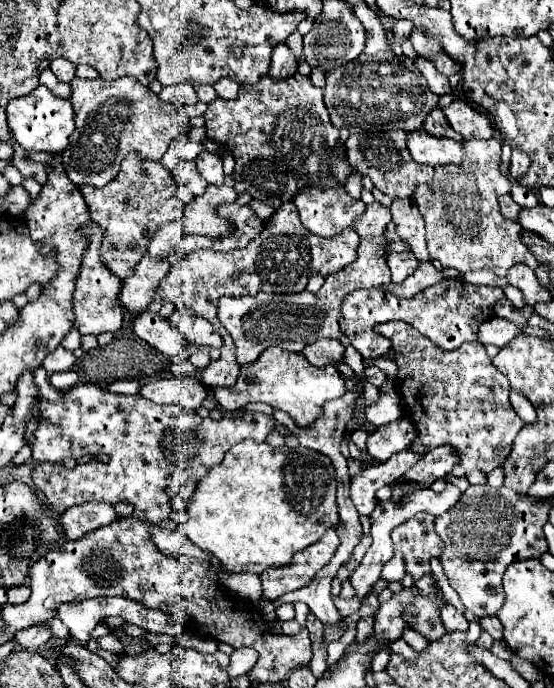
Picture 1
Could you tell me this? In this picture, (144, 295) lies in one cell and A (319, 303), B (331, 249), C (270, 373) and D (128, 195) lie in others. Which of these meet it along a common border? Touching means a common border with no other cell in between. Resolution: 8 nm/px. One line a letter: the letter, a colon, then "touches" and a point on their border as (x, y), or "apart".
A: apart
B: touches (162, 278)
C: apart
D: touches (134, 267)

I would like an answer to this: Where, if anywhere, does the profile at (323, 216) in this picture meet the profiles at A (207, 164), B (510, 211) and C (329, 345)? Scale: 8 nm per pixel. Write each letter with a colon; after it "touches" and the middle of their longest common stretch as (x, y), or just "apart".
A: apart
B: apart
C: apart

